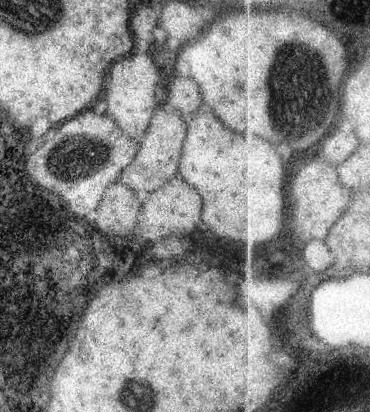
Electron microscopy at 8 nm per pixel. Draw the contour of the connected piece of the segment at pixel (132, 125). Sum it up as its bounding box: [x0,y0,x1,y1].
[102,52,161,138]

